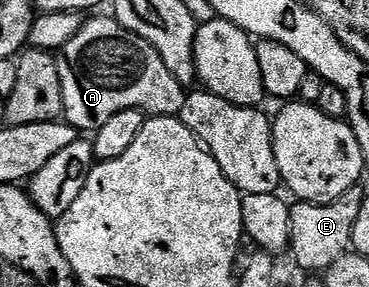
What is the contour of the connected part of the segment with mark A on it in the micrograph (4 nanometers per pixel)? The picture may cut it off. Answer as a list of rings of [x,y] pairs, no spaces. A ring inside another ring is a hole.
[[[94,18],[83,21],[80,32],[64,44],[64,48],[57,55],[60,68],[60,88],[62,89],[62,112],[65,121],[78,129],[79,132],[93,132],[99,130],[116,112],[125,110],[140,110],[147,116],[161,116],[172,118],[181,115],[187,91],[178,83],[176,76],[168,72],[168,64],[160,60],[160,52],[148,44],[136,32],[124,28],[117,18]]]

